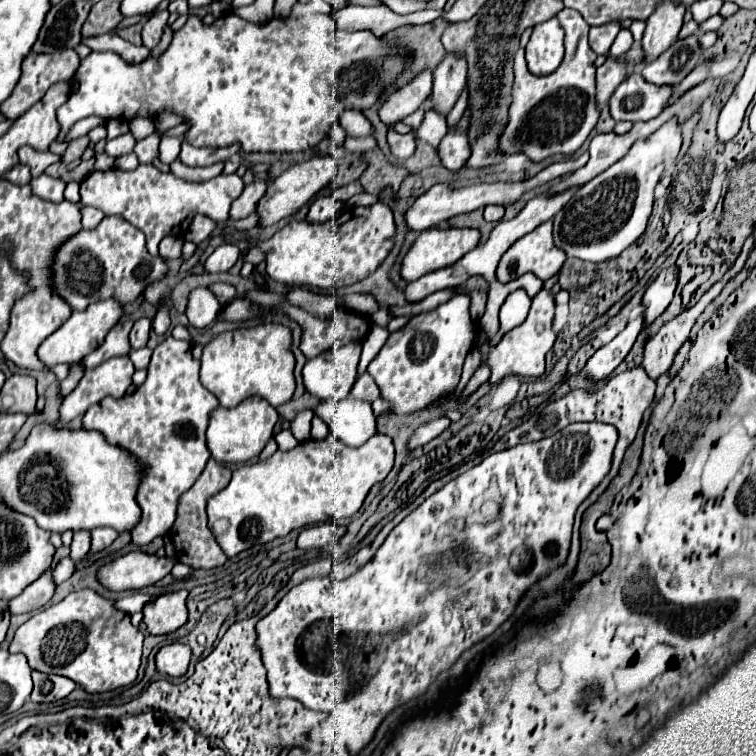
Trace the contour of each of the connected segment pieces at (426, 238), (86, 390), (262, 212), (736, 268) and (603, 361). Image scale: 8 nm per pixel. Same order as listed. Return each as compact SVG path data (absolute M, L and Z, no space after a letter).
M446 228L428 230L408 250L402 262L402 278L412 282L420 276L446 268L458 262L468 250L476 248L480 232L476 228Z
M128 356L110 358L88 370L78 386L64 398L60 406L60 420L68 422L78 414L84 414L92 404L100 402L104 396L120 398L126 394L128 386L132 384L134 364Z
M318 156L318 158L294 164L288 170L284 170L274 182L268 184L268 192L264 194L264 198L256 206L258 226L266 228L286 216L296 214L318 190L322 190L334 178L334 166L336 166L336 162L332 156Z
M742 246L742 252L738 254L738 258L736 258L736 262L734 262L734 266L692 306L692 308L686 308L682 314L678 314L674 320L670 320L670 322L666 322L662 328L660 328L660 332L656 334L656 336L652 336L648 342L646 342L646 346L644 346L644 362L642 362L642 366L644 366L644 370L648 372L648 376L650 378L658 378L660 374L664 374L664 372L668 372L670 370L670 366L674 364L674 358L676 358L676 354L678 354L678 350L682 348L682 344L688 340L688 336L690 336L690 330L692 330L692 326L694 326L694 322L696 322L696 318L704 312L704 308L722 292L722 288L726 286L726 282L732 278L732 276L736 276L742 268L744 268L744 264L746 264L746 258L748 258L748 252L752 250L752 246Z
M642 316L636 318L636 320L630 320L626 324L626 328L612 342L604 344L602 348L598 348L594 352L594 356L588 358L588 362L586 362L586 366L584 366L582 372L586 372L586 376L588 376L590 382L596 384L596 382L608 378L614 372L614 368L630 352L634 340L636 340L636 336L638 336L638 332L642 328L642 322L644 322Z

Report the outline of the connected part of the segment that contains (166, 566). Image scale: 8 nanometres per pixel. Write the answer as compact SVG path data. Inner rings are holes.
M140 550L128 552L98 568L98 582L110 592L126 592L150 586L172 570L170 558L158 558Z

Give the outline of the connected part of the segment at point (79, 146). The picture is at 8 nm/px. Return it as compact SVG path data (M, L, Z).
M80 136L80 138L76 138L76 140L72 140L70 142L70 146L68 146L68 150L64 152L64 156L62 156L62 164L66 166L66 164L70 164L72 160L76 160L76 158L80 158L82 156L82 152L86 150L86 146L88 146L88 136Z

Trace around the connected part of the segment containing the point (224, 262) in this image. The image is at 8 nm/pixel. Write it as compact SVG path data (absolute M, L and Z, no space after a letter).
M220 244L214 254L208 256L208 260L204 262L204 268L206 272L210 274L216 274L216 272L228 272L236 260L240 256L240 248L234 246L234 244Z

